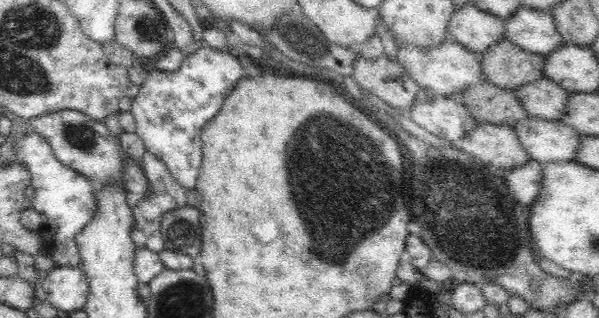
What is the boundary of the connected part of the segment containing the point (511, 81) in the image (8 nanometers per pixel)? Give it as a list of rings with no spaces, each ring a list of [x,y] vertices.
[[[505,37],[479,57],[484,80],[511,91],[544,77],[544,59],[520,49]]]

